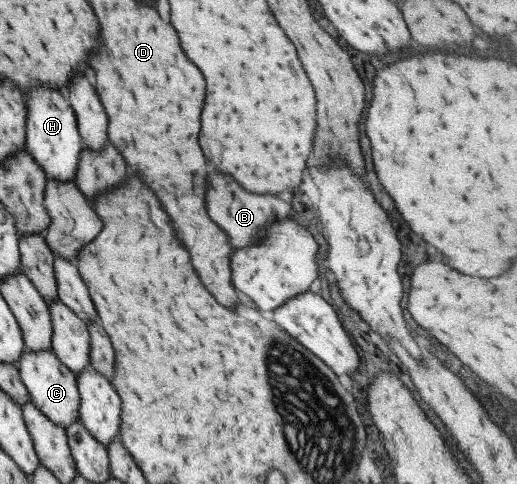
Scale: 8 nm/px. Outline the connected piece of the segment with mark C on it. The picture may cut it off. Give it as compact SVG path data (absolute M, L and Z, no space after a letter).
M50 348L49 350L25 350L16 365L31 401L54 424L66 429L79 418L81 396L77 387L76 375L60 362Z

